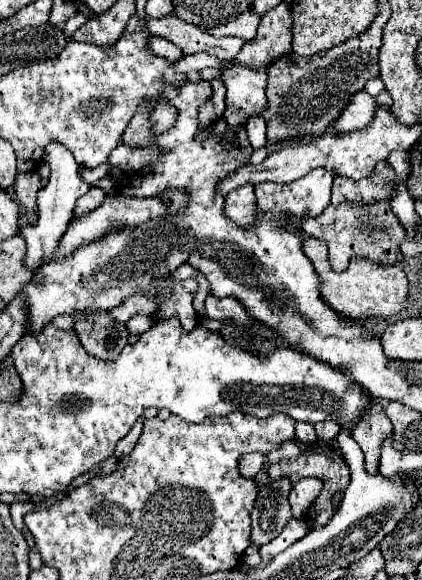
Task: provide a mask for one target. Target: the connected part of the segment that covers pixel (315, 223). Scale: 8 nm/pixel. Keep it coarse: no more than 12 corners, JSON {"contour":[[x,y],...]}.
{"contour":[[390,202],[328,206],[302,230],[330,264],[402,262],[406,230]]}

